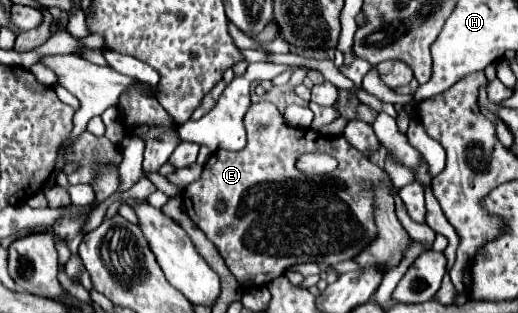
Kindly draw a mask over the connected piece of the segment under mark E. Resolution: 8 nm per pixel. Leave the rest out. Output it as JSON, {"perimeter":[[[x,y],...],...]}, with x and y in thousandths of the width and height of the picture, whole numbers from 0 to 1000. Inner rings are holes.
{"perimeter":[[[498,323],[486,329],[475,374],[471,406],[479,431],[479,457],[463,482],[417,482],[405,514],[394,527],[390,565],[378,585],[367,585],[355,610],[355,661],[367,700],[394,738],[394,751],[417,783],[421,808],[436,834],[436,853],[459,891],[467,923],[517,911],[525,891],[548,879],[560,847],[579,840],[629,840],[645,847],[668,827],[680,827],[718,757],[726,757],[726,719],[718,719],[718,629],[710,629],[710,578],[745,578],[753,591],[753,565],[730,527],[714,521],[703,489],[683,476],[664,431],[618,431],[602,412],[575,412],[548,393],[541,355],[517,329]],[[583,489],[633,489],[653,514],[653,534],[633,559],[583,565],[571,540],[571,502]],[[417,642],[436,642],[432,681],[417,681]]]}

